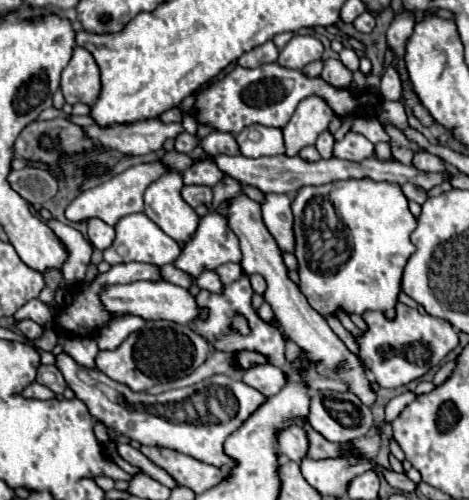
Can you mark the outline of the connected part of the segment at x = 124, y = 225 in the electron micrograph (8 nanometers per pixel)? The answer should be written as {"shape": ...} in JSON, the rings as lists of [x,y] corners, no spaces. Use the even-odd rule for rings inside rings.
{"shape":[[[130,214],[124,216],[116,224],[116,240],[114,244],[104,250],[104,260],[108,264],[122,264],[122,262],[150,262],[150,264],[172,264],[180,256],[182,248],[176,240],[172,240],[166,232],[162,232],[146,214]]]}

